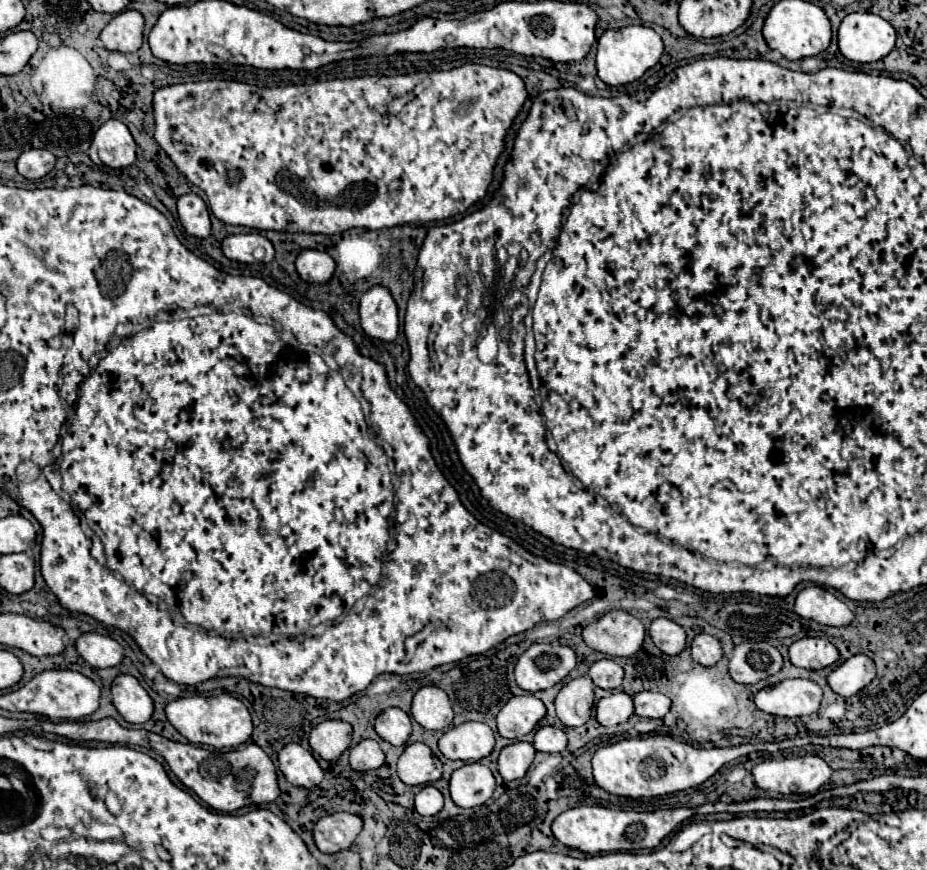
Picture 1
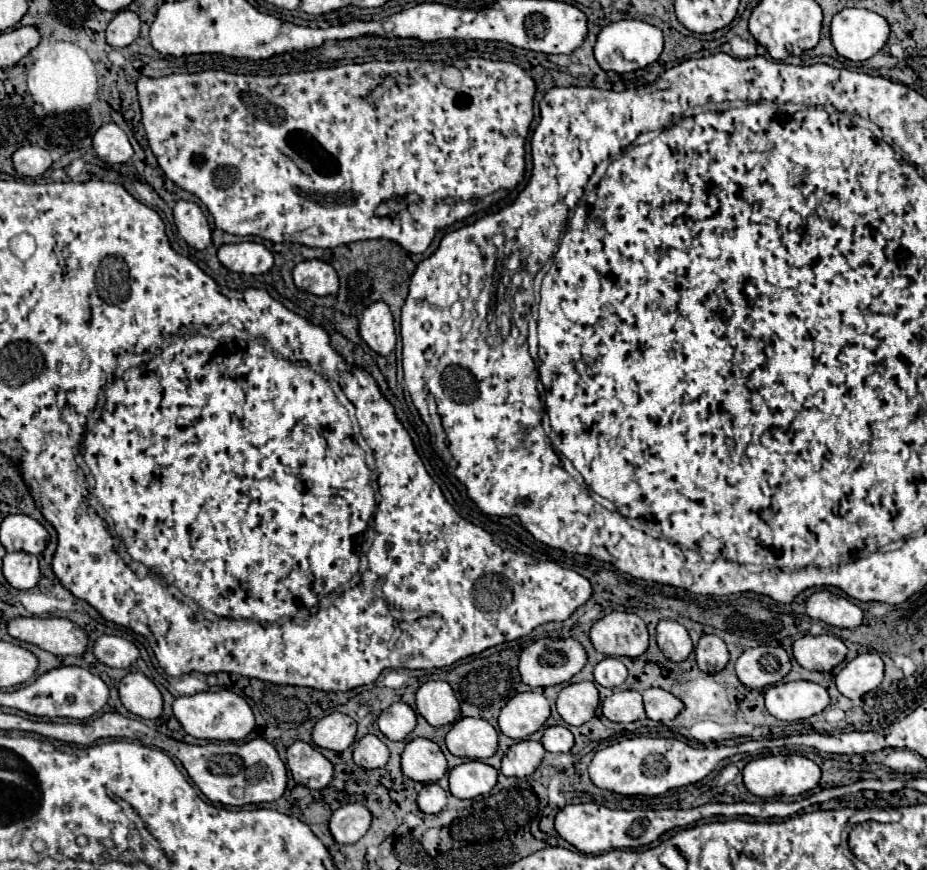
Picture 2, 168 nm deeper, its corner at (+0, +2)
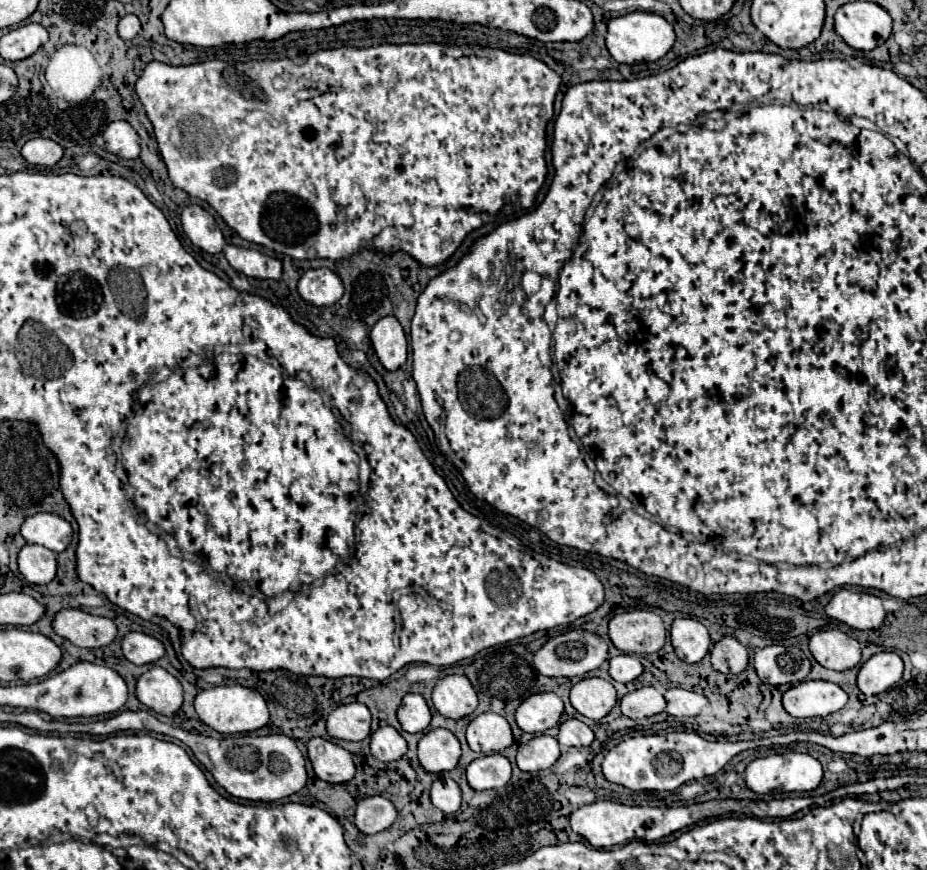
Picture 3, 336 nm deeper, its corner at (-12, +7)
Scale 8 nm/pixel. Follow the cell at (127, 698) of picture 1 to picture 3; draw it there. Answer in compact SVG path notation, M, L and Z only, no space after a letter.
M151 667L137 679L137 699L159 715L173 715L183 703L183 687L163 667Z

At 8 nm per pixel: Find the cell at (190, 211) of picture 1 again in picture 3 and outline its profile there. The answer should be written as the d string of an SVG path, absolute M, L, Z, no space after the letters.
M189 205L181 213L181 225L193 245L205 253L221 253L225 247L225 237L215 225L215 219L199 205Z

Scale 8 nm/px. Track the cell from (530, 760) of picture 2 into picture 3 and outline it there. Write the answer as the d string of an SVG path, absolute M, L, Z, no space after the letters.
M535 735L517 749L517 765L521 771L549 769L559 759L559 741L547 735Z

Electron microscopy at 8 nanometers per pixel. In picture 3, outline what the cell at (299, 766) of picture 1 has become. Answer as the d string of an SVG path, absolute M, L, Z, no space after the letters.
M313 737L307 745L309 759L319 779L327 783L347 783L355 777L355 763L347 749L327 739Z

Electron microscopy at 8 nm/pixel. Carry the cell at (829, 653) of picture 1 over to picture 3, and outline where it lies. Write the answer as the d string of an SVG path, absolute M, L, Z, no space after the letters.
M839 629L819 631L811 637L809 649L817 663L833 671L847 671L861 663L861 645Z

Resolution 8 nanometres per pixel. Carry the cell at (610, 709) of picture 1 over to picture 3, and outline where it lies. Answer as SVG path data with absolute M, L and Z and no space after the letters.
M641 687L621 699L621 713L629 719L643 719L665 711L665 697L655 687Z

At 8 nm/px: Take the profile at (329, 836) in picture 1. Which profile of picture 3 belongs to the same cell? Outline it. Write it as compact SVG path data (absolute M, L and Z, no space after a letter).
M367 797L357 805L355 825L361 833L373 835L389 829L397 819L395 805L385 797Z

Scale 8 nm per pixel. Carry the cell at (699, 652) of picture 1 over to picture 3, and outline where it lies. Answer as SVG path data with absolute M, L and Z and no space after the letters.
M723 637L711 649L711 665L721 673L737 675L747 667L747 663L749 663L747 647L733 637Z

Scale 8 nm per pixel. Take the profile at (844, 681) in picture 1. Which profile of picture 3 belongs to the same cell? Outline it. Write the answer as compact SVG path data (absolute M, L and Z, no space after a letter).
M883 651L873 655L861 665L857 675L859 691L865 695L877 695L893 687L903 677L903 661L893 651Z

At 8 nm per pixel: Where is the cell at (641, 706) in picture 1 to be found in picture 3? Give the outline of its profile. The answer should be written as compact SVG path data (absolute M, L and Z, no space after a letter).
M667 689L665 699L667 699L667 713L675 717L701 715L701 711L709 705L709 699L705 695L687 689Z

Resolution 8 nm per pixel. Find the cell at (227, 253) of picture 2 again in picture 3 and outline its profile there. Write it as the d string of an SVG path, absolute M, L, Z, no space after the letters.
M227 245L223 249L223 253L225 253L229 265L245 277L275 279L275 281L281 277L281 263L275 257L263 255L253 249L235 247L235 245Z

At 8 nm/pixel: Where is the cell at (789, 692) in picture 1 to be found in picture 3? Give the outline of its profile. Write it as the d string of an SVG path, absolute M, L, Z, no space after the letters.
M803 681L783 695L783 707L793 717L825 717L845 707L847 693L829 681Z

